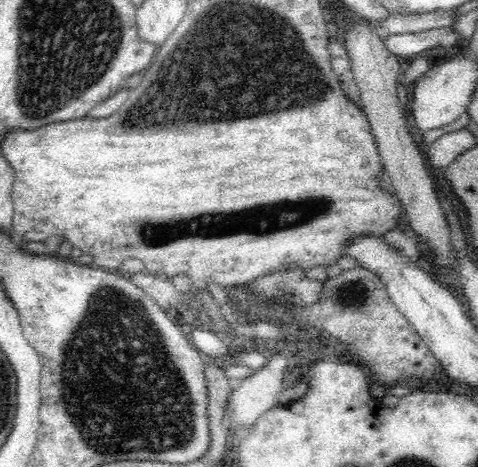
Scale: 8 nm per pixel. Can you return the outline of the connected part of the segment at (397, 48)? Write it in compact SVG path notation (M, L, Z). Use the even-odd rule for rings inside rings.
M451 27L418 33L392 34L384 37L385 48L400 58L421 55L423 51L442 47L450 48L461 41L462 35Z

